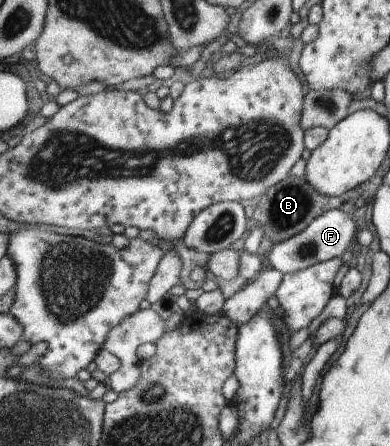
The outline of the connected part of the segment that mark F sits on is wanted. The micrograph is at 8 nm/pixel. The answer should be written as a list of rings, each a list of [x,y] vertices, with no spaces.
[[[331,209],[331,211],[327,211],[315,219],[305,231],[289,237],[285,241],[272,243],[271,249],[265,254],[266,266],[277,269],[285,275],[303,271],[337,257],[346,257],[353,239],[358,237],[358,233],[356,218],[353,214],[339,209]]]

